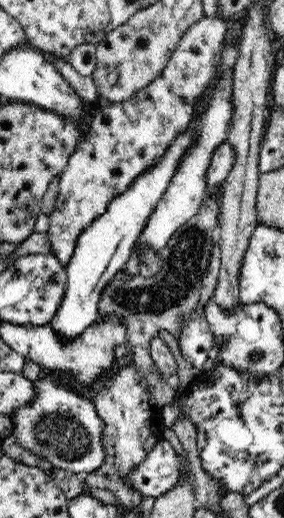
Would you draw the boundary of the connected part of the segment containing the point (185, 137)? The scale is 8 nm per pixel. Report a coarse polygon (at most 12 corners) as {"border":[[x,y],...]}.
{"border":[[226,40],[184,131],[78,233],[50,320],[66,344],[134,252],[240,40]]}

